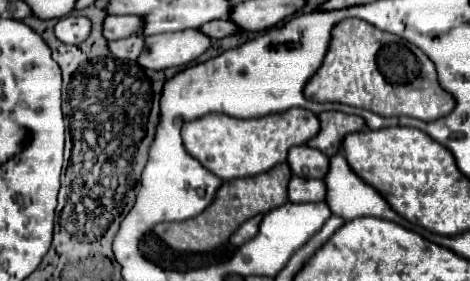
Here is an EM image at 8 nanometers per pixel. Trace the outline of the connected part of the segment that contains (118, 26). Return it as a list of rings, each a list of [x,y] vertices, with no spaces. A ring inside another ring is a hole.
[[[108,16],[104,18],[104,38],[120,40],[136,34],[140,26],[142,26],[142,18],[136,16]]]

